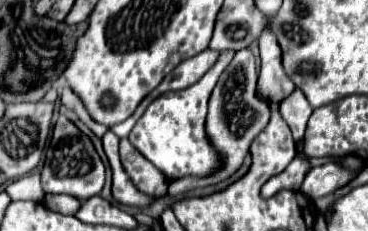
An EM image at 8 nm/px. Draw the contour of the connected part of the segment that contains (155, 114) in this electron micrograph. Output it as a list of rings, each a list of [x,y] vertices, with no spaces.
[[[222,51],[218,63],[216,63],[198,83],[194,83],[192,87],[182,89],[182,91],[168,91],[168,93],[160,95],[156,101],[152,101],[150,107],[146,109],[146,113],[142,115],[142,119],[136,123],[136,127],[134,127],[132,133],[130,133],[130,143],[132,143],[148,161],[158,163],[158,169],[160,169],[170,181],[180,179],[180,177],[184,177],[184,175],[208,175],[208,173],[212,173],[214,169],[218,169],[220,163],[222,163],[220,155],[218,155],[218,153],[210,147],[210,143],[208,143],[205,122],[208,111],[208,97],[210,97],[210,93],[212,93],[212,87],[216,85],[216,81],[218,81],[218,77],[220,77],[220,73],[224,71],[224,67],[230,63],[232,55],[234,55],[234,51]]]

